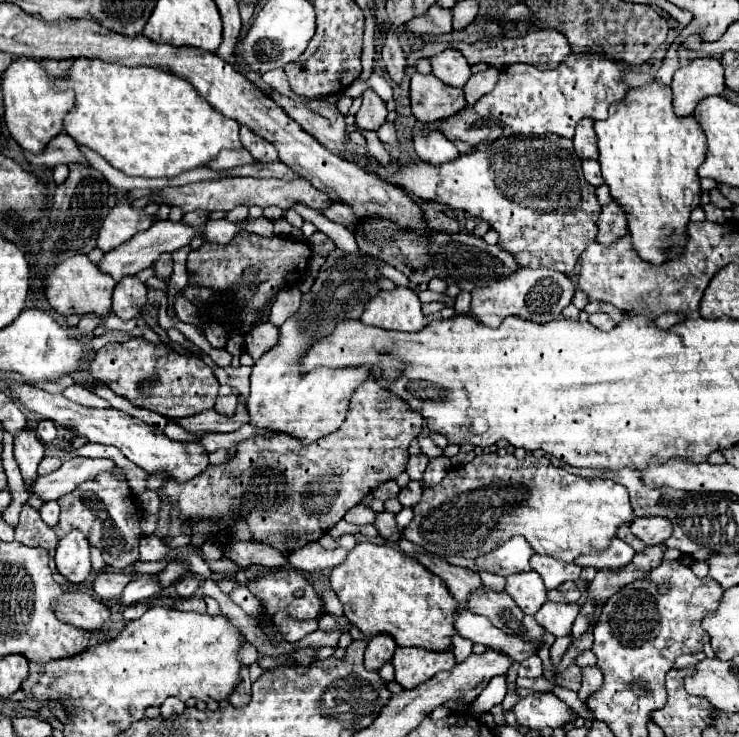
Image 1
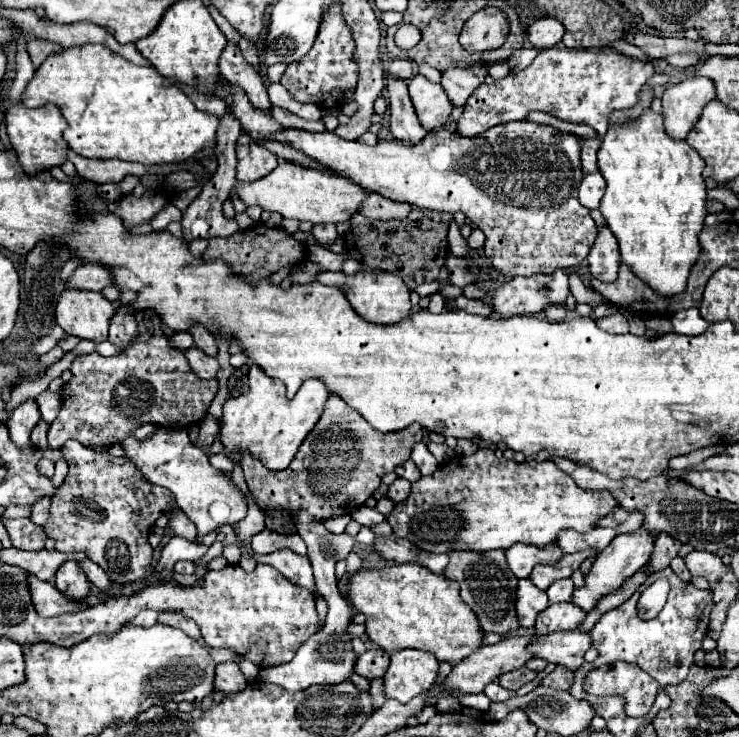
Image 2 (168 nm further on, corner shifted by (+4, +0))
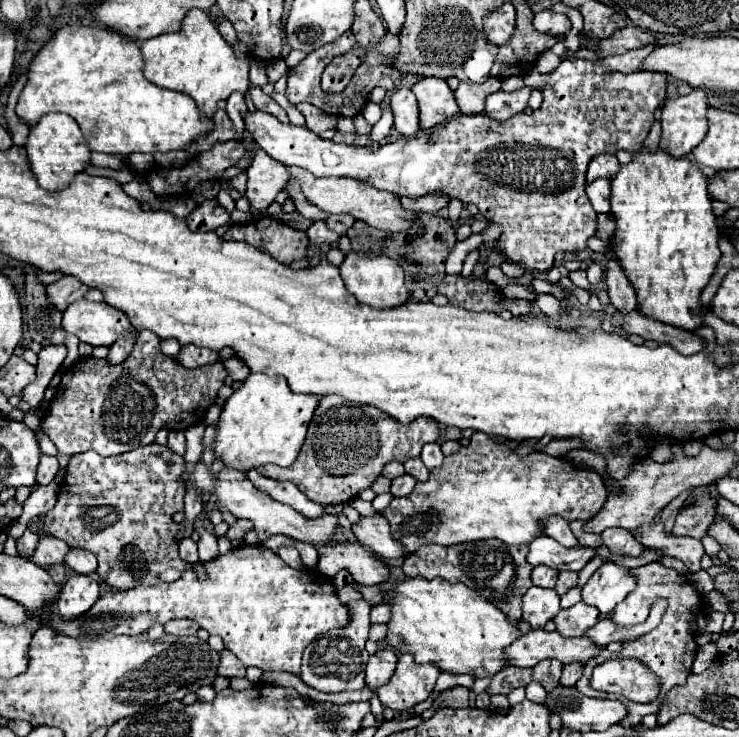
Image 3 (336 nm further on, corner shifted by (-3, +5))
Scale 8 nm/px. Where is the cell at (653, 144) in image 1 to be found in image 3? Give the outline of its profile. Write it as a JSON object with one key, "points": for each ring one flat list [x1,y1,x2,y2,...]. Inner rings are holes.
{"points":[[640,148,632,154,628,164,620,166,620,172,612,178,612,216,616,220,616,234,612,238,612,250,624,266,624,272,638,296,638,310,664,324,672,324,684,330,694,330,702,324,700,312,708,310,700,304,698,296,708,284,710,274,720,258,718,248,718,224,712,212,712,198,708,194,708,178,688,156,674,158,662,148]]}

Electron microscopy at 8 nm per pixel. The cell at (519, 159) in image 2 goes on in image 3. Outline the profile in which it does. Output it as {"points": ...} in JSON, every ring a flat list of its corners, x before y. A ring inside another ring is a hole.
{"points":[[566,58,552,74,540,74,530,70,524,76,524,84,542,86,544,102,538,110,528,114,516,114,506,122,496,122,476,116,456,116,450,122,436,126,430,134,416,138,400,138,384,146,356,146,324,140,306,126,284,124,276,116,266,112,246,112,244,122,252,132,254,142,270,154,274,160,286,166,300,166,314,176,346,176,360,182,368,182,378,190,392,192,396,196,418,198,432,192,448,194,462,204,476,204,486,220,500,224,502,234,496,240,498,252,522,266,524,270,546,272,554,266,558,252,582,252,588,248,588,240,596,234,596,212,586,198,586,168,590,160,600,152,638,150,646,140,654,122,654,110,666,96,664,72,634,72,634,74,604,74,598,62]]}

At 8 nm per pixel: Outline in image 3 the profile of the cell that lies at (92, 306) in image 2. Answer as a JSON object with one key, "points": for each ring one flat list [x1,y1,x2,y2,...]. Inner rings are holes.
{"points":[[82,298,64,310,62,328,90,346,112,346,120,336,132,330,132,324,124,312,106,302]]}

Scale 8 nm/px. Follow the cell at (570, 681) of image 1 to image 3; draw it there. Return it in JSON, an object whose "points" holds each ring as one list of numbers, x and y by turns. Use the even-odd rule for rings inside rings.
{"points":[[572,662,572,664,566,664,562,668,562,676,560,676,560,684,564,686,574,686,578,682,578,678,582,676,582,664,580,662]]}

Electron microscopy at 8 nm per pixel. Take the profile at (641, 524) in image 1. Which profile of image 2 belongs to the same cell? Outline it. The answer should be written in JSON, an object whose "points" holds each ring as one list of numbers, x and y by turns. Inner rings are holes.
{"points":[[639,529,635,533,617,535,613,539,613,543,605,551,601,551,597,555,597,559,593,561,591,571,585,575,585,585,575,589,575,593,573,593,573,603,583,607,583,611,587,611,587,613,593,611,601,597,617,591,631,575,635,575,649,561,651,551,653,551,653,537,645,529]]}

